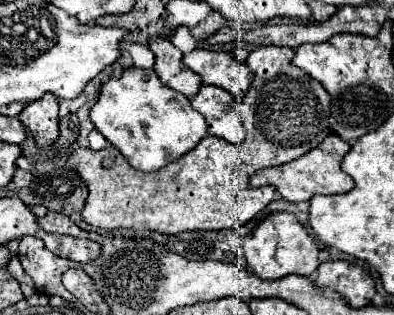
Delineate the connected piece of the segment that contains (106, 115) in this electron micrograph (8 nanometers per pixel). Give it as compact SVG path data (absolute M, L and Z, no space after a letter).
M139 67L125 69L119 79L111 79L101 87L97 103L91 109L91 121L95 129L103 133L105 139L125 155L131 167L139 171L157 171L167 163L177 161L207 135L203 115L191 107L189 99L173 91L171 87L163 85L153 69L139 69Z

